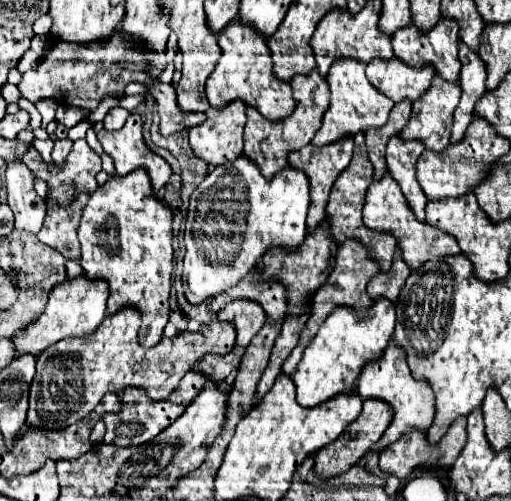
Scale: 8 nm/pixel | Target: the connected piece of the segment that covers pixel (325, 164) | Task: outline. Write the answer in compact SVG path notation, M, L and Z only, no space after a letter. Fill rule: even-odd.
M343 138L343 140L339 140L331 146L323 146L323 148L309 144L303 150L289 154L289 164L293 164L295 170L305 170L305 176L309 178L311 206L309 206L309 214L307 214L307 232L313 232L315 226L319 226L321 220L325 220L325 206L327 206L331 186L333 186L335 178L349 166L351 154L353 154L353 140L351 138Z

